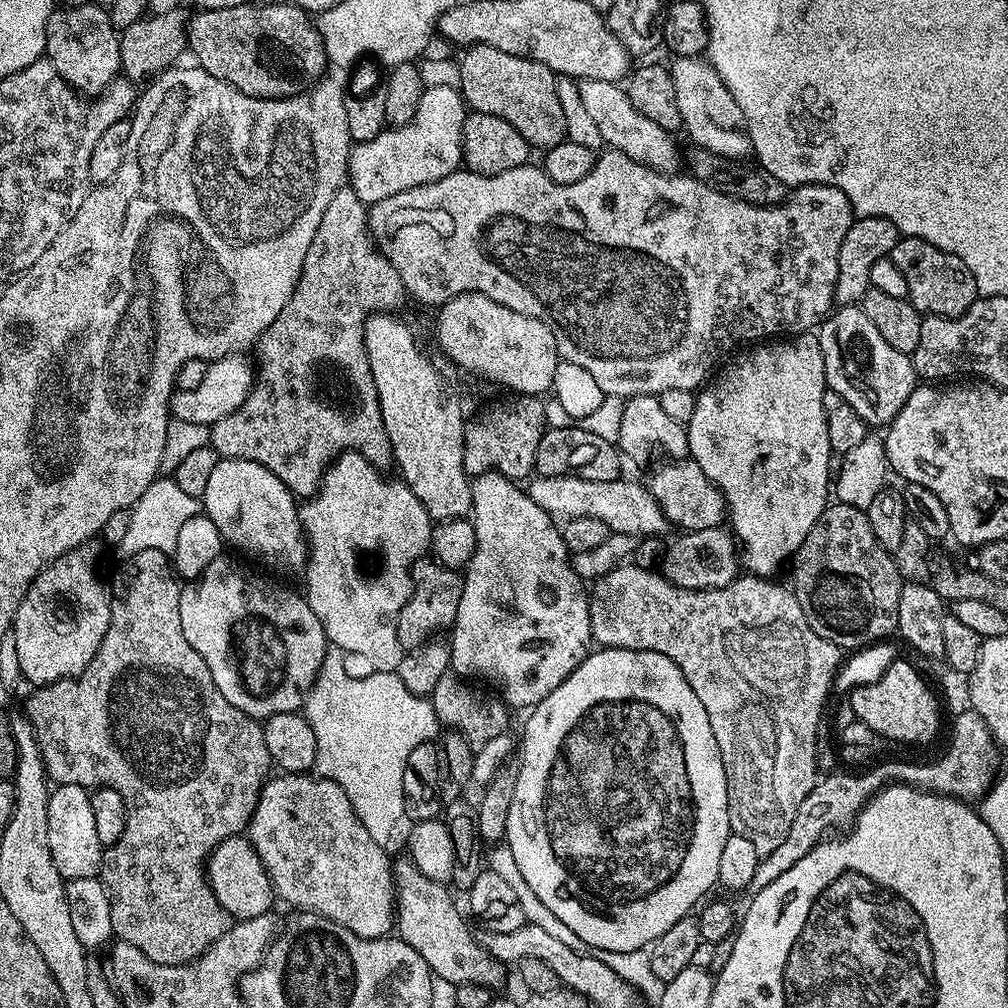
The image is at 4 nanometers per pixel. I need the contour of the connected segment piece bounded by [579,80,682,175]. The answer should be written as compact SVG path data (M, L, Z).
M580 80L579 86L582 106L586 106L592 121L598 125L598 130L609 149L626 154L634 158L634 162L642 162L668 175L673 175L681 169L682 148L680 152L679 146L676 145L677 137L658 126L658 122L650 122L646 114L638 114L638 110L634 110L634 102L630 102L627 91L619 83Z

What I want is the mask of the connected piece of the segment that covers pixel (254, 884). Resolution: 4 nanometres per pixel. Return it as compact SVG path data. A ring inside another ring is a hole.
M243 835L226 838L206 857L208 885L214 890L214 898L232 917L233 921L249 920L266 914L273 907L274 893L272 883L262 866L262 858L254 846Z

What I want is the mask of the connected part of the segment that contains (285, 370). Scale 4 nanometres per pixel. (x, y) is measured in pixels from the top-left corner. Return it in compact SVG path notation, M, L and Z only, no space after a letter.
M350 186L338 189L334 198L330 198L330 206L326 206L326 214L322 214L322 222L318 222L318 230L314 230L310 250L306 252L304 269L298 278L294 294L290 294L290 302L282 306L282 314L278 314L278 318L270 322L270 326L255 345L254 353L256 352L257 358L260 359L260 368L258 364L258 375L255 377L252 393L246 398L246 402L242 402L242 406L238 406L238 410L234 410L234 414L226 414L226 418L222 418L210 428L210 447L218 455L226 460L249 460L266 466L266 470L275 474L297 498L307 498L316 494L320 488L320 480L324 477L324 471L342 452L360 452L372 465L381 470L388 470L388 467L391 469L394 464L390 438L382 422L382 410L378 402L378 390L374 386L374 374L370 372L370 362L364 345L364 327L368 325L368 318L373 314L392 314L400 310L396 308L403 306L406 293L398 270L390 266L384 253L376 247L372 232L368 229L368 209L369 205L364 204L362 198L358 198L358 194Z

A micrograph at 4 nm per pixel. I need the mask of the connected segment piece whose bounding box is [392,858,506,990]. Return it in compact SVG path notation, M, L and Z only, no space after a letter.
M407 858L397 859L393 863L392 882L396 886L395 931L399 939L405 940L414 946L414 950L418 950L418 954L422 954L433 977L441 976L455 985L477 984L500 990L504 984L505 965L480 945L474 932L472 936L468 929L469 921L464 921L456 909L457 897L450 891L449 885L428 880L426 874L422 874L422 870L418 870L418 866Z

